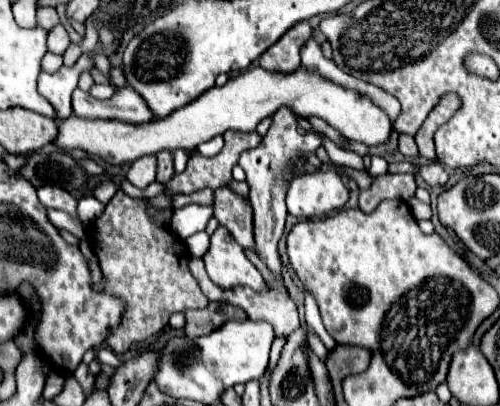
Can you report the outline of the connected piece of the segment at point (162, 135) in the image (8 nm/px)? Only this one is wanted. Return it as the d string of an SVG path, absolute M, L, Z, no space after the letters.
M256 66L230 78L228 84L222 88L214 86L206 90L192 104L178 108L162 120L152 120L146 124L128 124L120 120L82 120L70 116L62 124L58 124L58 136L54 144L64 150L84 150L92 156L102 158L108 164L120 166L126 162L130 164L146 154L156 154L160 150L192 150L198 144L218 134L224 134L226 130L252 132L260 120L272 116L282 106L290 108L296 116L302 118L318 116L348 140L362 142L366 146L386 142L392 130L386 112L380 106L376 106L368 96L362 96L350 88L342 88L332 80L318 76L318 72L310 72L300 66L292 74L284 74Z

